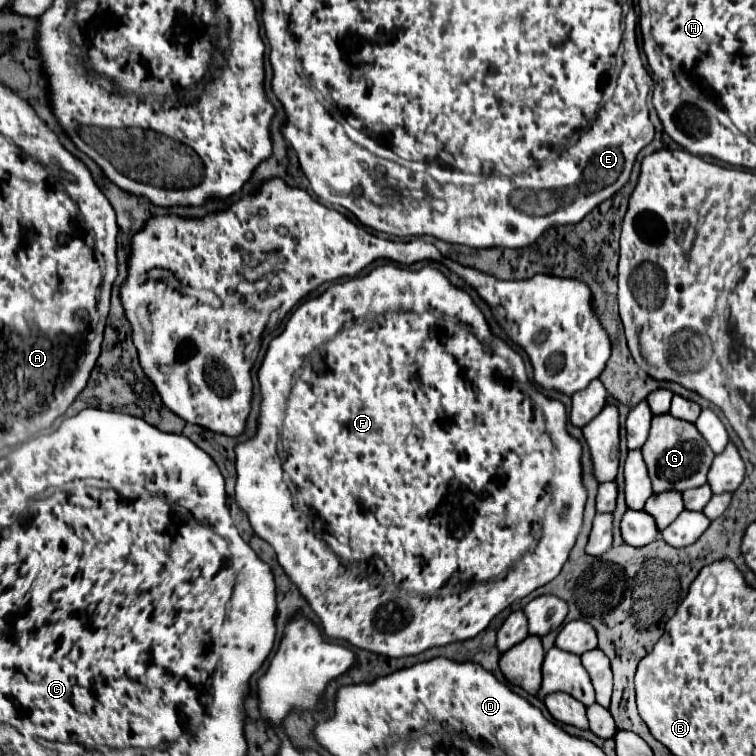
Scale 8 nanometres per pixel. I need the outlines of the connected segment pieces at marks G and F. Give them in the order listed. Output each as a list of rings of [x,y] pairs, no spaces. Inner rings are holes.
[[[671,413],[655,415],[651,423],[649,439],[643,445],[643,457],[649,467],[649,477],[653,483],[653,493],[677,489],[687,491],[689,487],[701,487],[707,483],[707,471],[713,461],[713,451],[709,451],[709,445],[705,439],[701,439],[701,433],[697,431],[695,423],[683,421],[673,417]]]
[[[387,263],[387,265],[375,267],[369,275],[365,275],[365,277],[361,277],[361,279],[359,279],[359,277],[353,277],[353,279],[347,279],[347,281],[343,281],[343,283],[335,283],[335,285],[331,285],[325,293],[321,293],[319,297],[307,299],[305,303],[301,303],[301,305],[293,311],[293,315],[289,317],[289,321],[287,321],[287,325],[285,325],[285,331],[283,331],[281,335],[277,335],[277,337],[269,343],[269,349],[267,349],[267,353],[265,353],[265,359],[263,359],[263,363],[261,363],[261,367],[259,367],[259,371],[257,371],[257,379],[259,379],[259,385],[261,385],[261,409],[259,409],[259,417],[257,417],[257,431],[255,431],[255,435],[253,435],[251,439],[247,439],[247,441],[243,441],[243,443],[237,443],[237,447],[235,447],[235,453],[237,453],[235,501],[237,501],[237,505],[247,513],[253,531],[255,531],[261,539],[265,539],[265,541],[275,549],[277,559],[279,559],[279,565],[285,569],[287,577],[297,585],[299,593],[307,599],[307,603],[311,605],[311,609],[313,609],[315,615],[319,617],[319,621],[321,621],[323,631],[325,631],[327,637],[347,641],[347,643],[351,643],[351,645],[355,645],[355,647],[359,647],[359,649],[365,649],[365,651],[371,651],[371,653],[377,653],[377,655],[385,655],[385,657],[409,657],[409,655],[419,655],[419,653],[423,653],[423,651],[427,651],[427,649],[431,649],[431,647],[441,647],[441,645],[447,645],[447,643],[453,643],[453,641],[463,641],[463,639],[475,637],[477,633],[481,633],[481,631],[489,625],[489,621],[491,621],[495,615],[499,615],[503,609],[507,609],[513,601],[517,601],[517,599],[521,599],[521,597],[527,597],[531,591],[535,591],[537,587],[549,583],[551,579],[555,579],[555,577],[559,575],[559,571],[561,571],[565,559],[569,557],[569,551],[573,549],[573,543],[577,541],[577,535],[579,535],[581,523],[583,523],[583,509],[585,509],[585,501],[587,501],[587,489],[585,489],[585,485],[583,485],[583,465],[581,465],[583,447],[581,447],[579,439],[571,437],[571,435],[567,433],[567,429],[565,429],[565,425],[567,425],[567,409],[565,409],[565,405],[563,405],[559,399],[549,399],[549,397],[545,397],[545,395],[537,389],[537,385],[535,385],[531,379],[527,379],[527,371],[525,371],[525,363],[523,363],[521,355],[519,355],[507,341],[503,341],[503,339],[499,339],[499,337],[495,337],[495,335],[491,333],[491,327],[489,327],[489,323],[487,323],[483,311],[475,305],[475,301],[471,299],[471,295],[469,295],[467,291],[455,287],[439,269],[427,265],[427,267],[419,269],[419,271],[411,271],[411,269],[403,269],[403,267],[399,267],[399,265]],[[487,345],[495,347],[499,355],[493,355],[493,351],[489,351]],[[501,357],[509,359],[509,363],[513,365],[513,375],[509,375],[509,363],[505,363],[505,359],[501,359]],[[453,389],[455,389],[455,395],[473,397],[473,403],[475,403],[475,405],[459,405],[459,397],[453,395]],[[553,445],[557,447],[557,455],[555,455],[555,477],[553,477],[553,451],[555,451]]]

